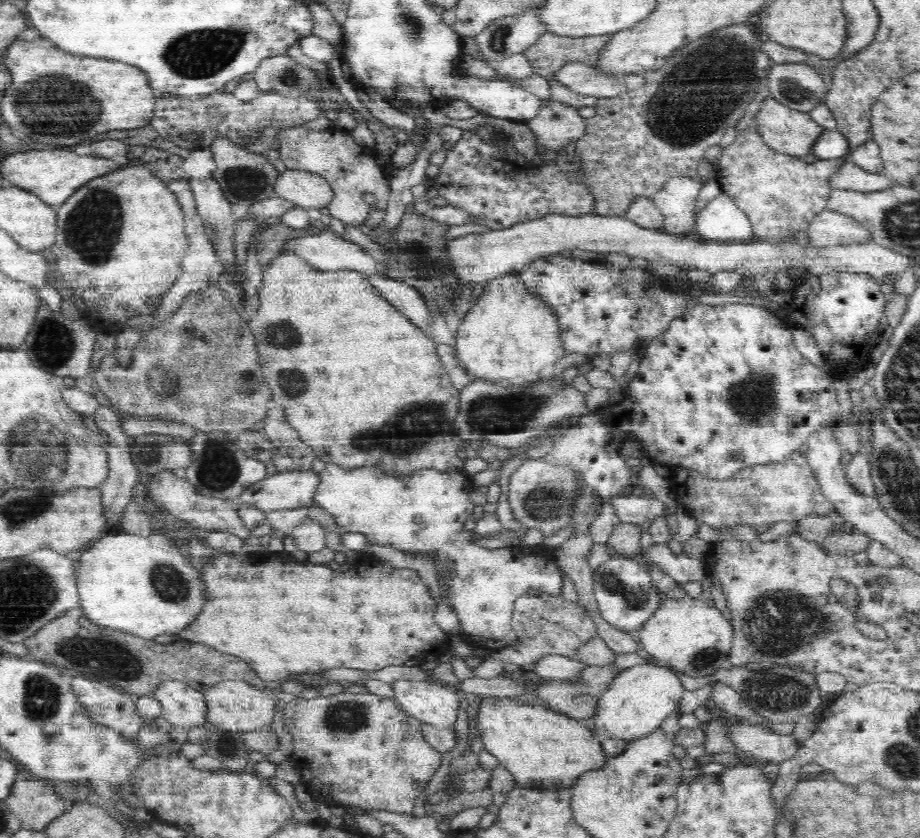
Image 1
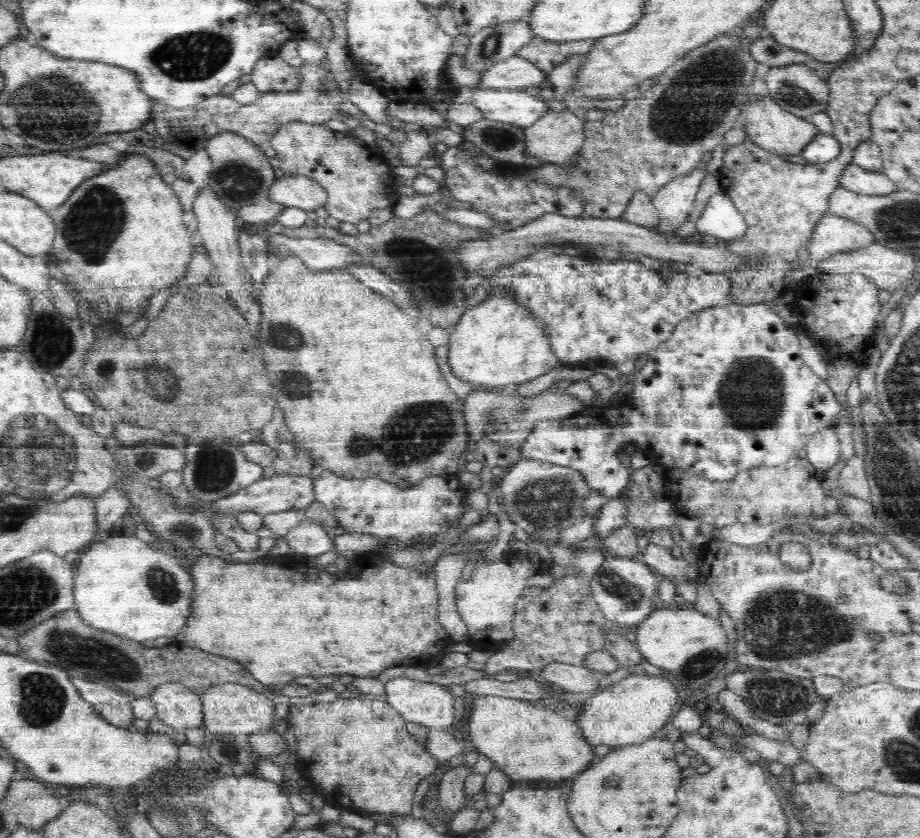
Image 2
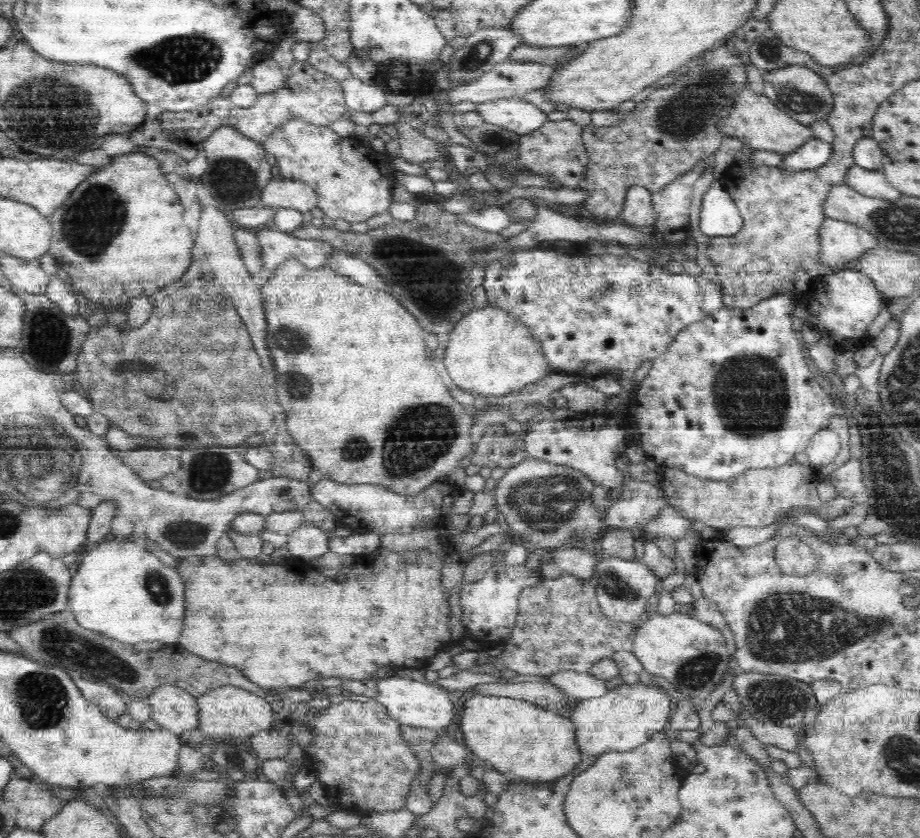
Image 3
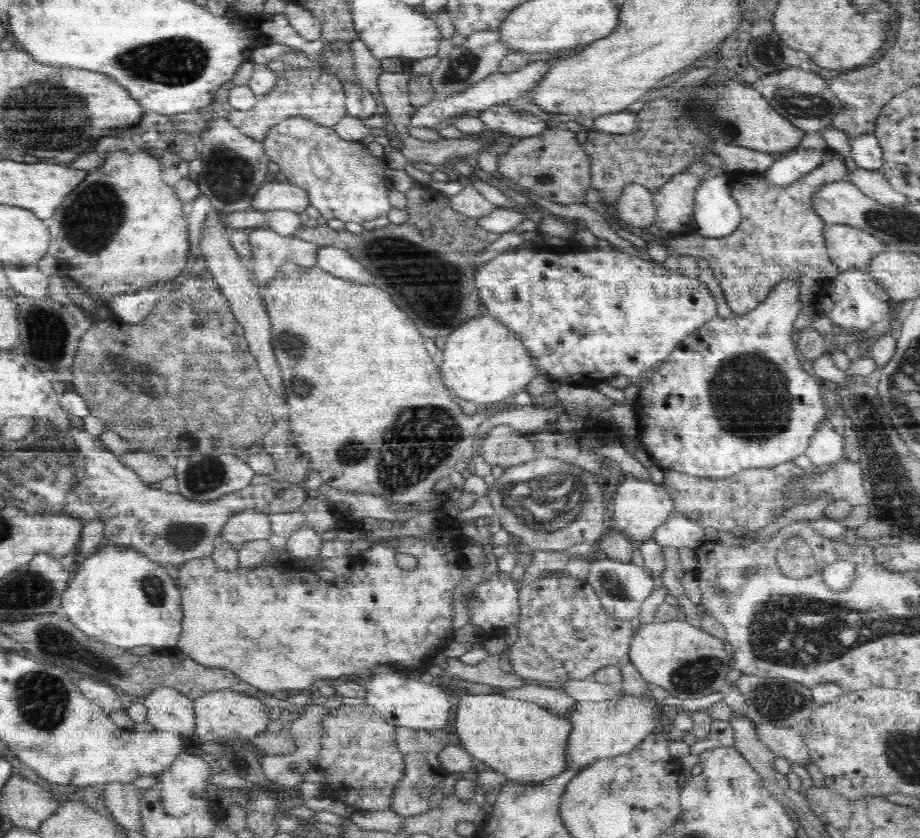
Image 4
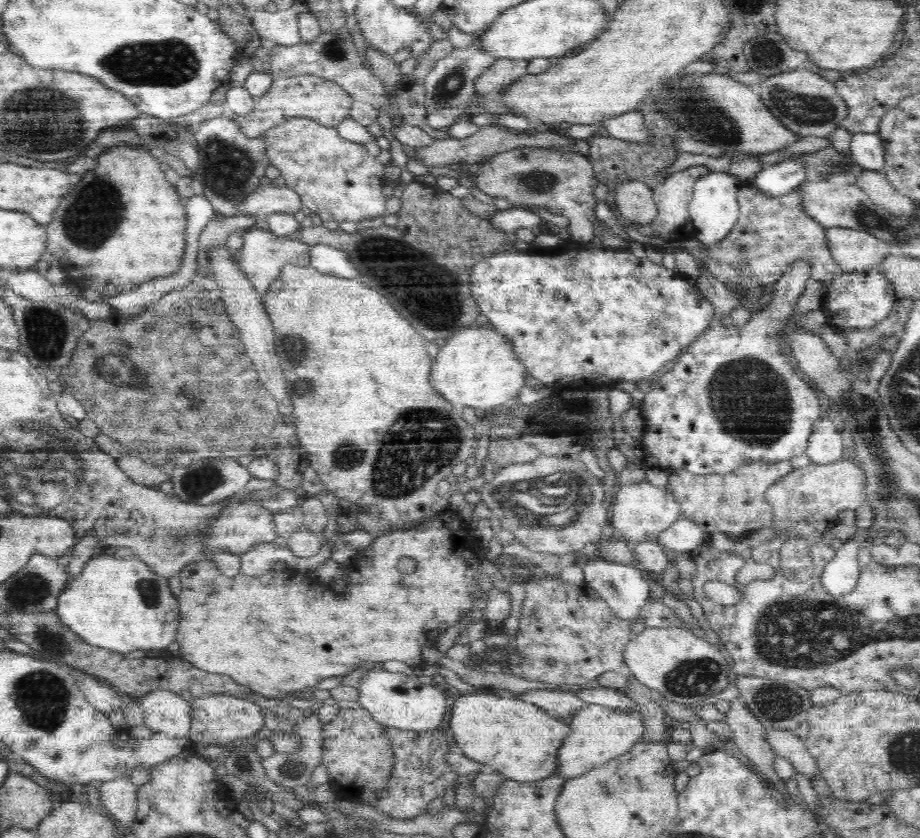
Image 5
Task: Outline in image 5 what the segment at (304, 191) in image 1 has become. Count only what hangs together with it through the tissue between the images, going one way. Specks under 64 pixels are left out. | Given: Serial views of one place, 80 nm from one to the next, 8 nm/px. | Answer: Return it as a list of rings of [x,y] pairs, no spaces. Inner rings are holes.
[[[283,183],[259,186],[237,204],[238,215],[256,216],[262,221],[270,214],[293,214],[304,209],[301,198]]]

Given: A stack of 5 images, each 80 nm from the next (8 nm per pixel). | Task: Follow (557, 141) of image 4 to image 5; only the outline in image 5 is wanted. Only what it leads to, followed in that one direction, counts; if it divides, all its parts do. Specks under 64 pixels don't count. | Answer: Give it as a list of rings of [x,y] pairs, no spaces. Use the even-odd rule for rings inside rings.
[[[514,148],[500,154],[494,155],[487,161],[479,164],[480,170],[476,175],[475,183],[479,191],[488,194],[490,198],[504,198],[512,203],[512,206],[526,209],[526,206],[537,206],[550,212],[550,214],[559,214],[568,218],[569,230],[566,236],[573,240],[583,242],[590,246],[590,240],[596,232],[596,211],[594,208],[597,204],[594,199],[594,189],[598,186],[592,163],[587,157],[580,153],[562,152],[561,150],[546,150],[545,148]]]

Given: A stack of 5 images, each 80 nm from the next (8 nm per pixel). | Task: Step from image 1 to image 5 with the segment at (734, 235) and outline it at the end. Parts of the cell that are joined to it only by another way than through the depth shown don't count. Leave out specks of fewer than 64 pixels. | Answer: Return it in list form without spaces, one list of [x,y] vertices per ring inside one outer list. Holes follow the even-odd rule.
[[[710,172],[695,182],[693,198],[688,205],[689,220],[691,220],[697,231],[697,241],[701,242],[703,246],[724,239],[735,227],[740,214],[738,202],[740,184],[738,178],[726,172]]]

